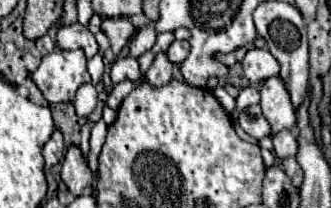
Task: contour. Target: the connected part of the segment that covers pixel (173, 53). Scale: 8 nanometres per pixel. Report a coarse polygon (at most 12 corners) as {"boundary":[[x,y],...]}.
{"boundary":[[174,40],[166,54],[172,64],[186,60],[190,46],[186,40]]}

